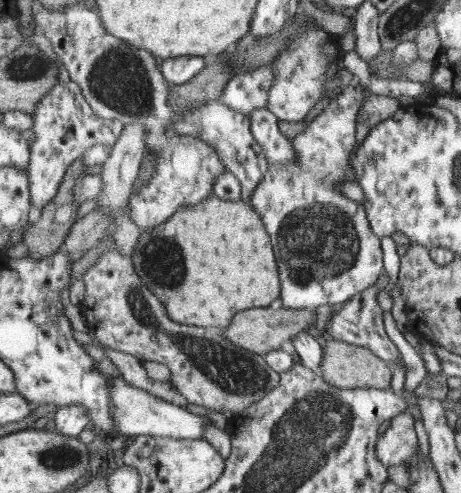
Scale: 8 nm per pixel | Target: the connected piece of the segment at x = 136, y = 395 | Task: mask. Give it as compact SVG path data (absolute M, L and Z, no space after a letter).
M124 376L110 379L112 400L114 400L114 418L120 430L120 438L128 435L154 435L155 437L176 437L179 439L204 439L208 425L215 422L208 418L189 412L186 407L162 399L150 391L136 387L127 382Z

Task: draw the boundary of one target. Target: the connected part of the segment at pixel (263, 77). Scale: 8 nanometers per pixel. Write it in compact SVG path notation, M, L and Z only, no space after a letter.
M264 65L251 72L234 76L227 85L222 100L227 106L251 116L256 110L269 106L271 91L276 82L275 68L272 65Z

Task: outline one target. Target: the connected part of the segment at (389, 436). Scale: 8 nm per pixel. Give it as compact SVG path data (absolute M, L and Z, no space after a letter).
M400 413L392 418L390 426L380 437L376 455L384 466L396 466L407 462L420 450L420 430L416 430L416 416L410 413Z

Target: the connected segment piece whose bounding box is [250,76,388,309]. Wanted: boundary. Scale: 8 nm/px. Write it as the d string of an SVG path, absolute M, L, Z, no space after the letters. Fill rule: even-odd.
M355 76L349 86L311 122L306 132L294 140L298 161L294 165L271 165L250 202L266 222L268 232L274 236L272 240L276 254L280 256L284 280L279 303L289 309L316 309L324 304L348 303L357 294L376 286L380 274L388 270L388 266L384 266L384 238L372 230L367 208L340 189L340 184L348 180L348 170L358 144L359 117L371 96L360 84Z

